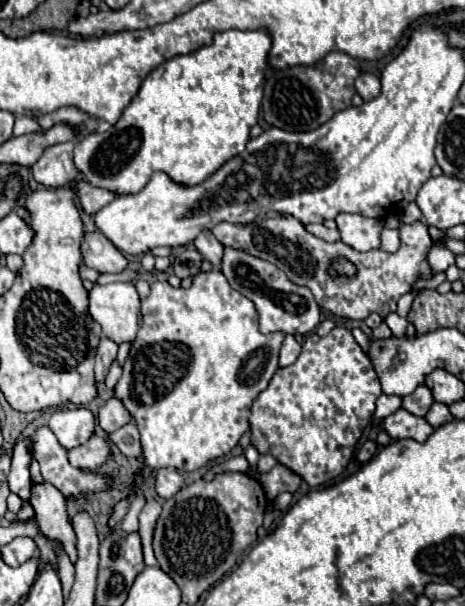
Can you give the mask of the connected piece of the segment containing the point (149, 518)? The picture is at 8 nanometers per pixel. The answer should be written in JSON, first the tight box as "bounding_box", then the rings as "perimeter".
{"bounding_box":[139,500,161,566],"perimeter":[[[149,500],[139,514],[139,534],[141,534],[141,542],[143,542],[145,566],[157,566],[153,548],[151,548],[151,540],[153,540],[153,530],[155,530],[155,522],[157,522],[159,514],[161,514],[161,504],[157,504],[157,500]]]}

